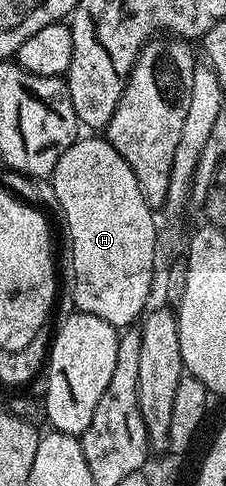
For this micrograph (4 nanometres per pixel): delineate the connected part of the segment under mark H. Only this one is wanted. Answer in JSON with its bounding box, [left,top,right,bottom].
[52,138,159,330]

